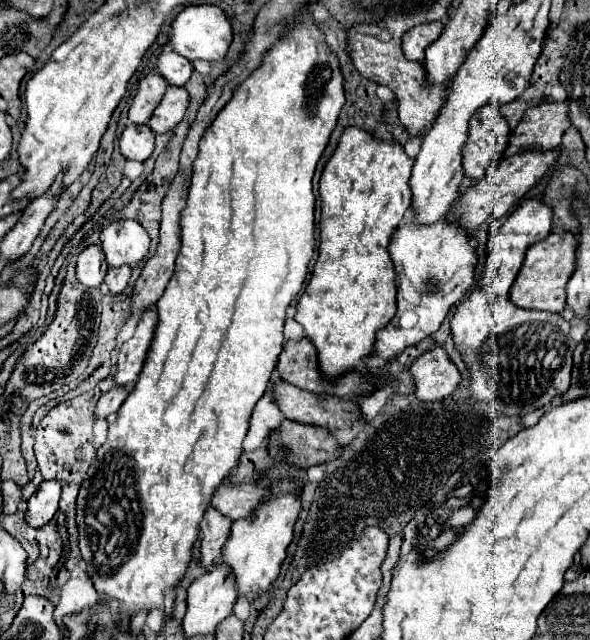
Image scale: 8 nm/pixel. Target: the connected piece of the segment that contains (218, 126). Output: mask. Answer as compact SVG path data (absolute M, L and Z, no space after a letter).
M299 20L289 40L279 40L265 56L261 66L237 86L233 98L225 104L225 108L217 114L211 128L201 138L199 156L193 164L191 190L187 198L187 206L181 212L181 250L175 260L175 272L165 288L165 294L157 302L159 324L155 330L153 344L149 348L145 366L141 376L135 382L133 392L127 396L123 406L117 410L117 420L109 426L107 442L97 450L95 462L87 470L87 478L81 484L77 496L77 528L79 528L79 550L83 560L87 562L87 574L95 584L99 596L105 602L119 602L119 622L131 622L139 612L161 610L165 612L165 590L175 590L183 580L189 562L193 558L193 544L199 538L199 522L221 482L233 472L241 458L241 444L249 430L249 420L255 404L265 394L273 368L277 366L277 358L283 350L283 322L285 310L291 300L303 290L303 282L307 276L307 262L313 258L315 238L313 238L313 222L315 222L315 196L311 192L311 180L315 174L315 166L329 142L329 136L337 124L337 116L341 106L345 104L343 94L343 76L339 72L337 56L329 50L325 42L325 34L317 26L303 26Z

